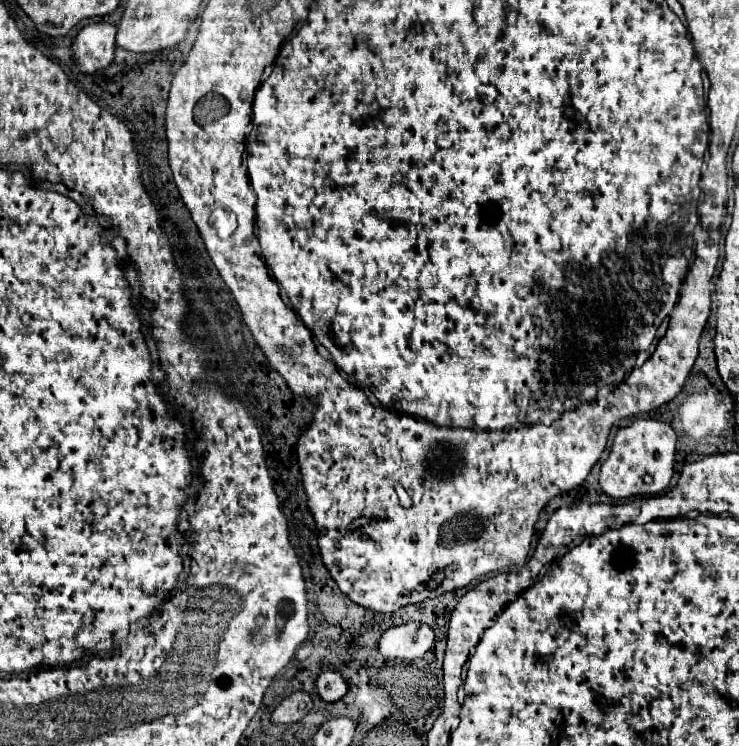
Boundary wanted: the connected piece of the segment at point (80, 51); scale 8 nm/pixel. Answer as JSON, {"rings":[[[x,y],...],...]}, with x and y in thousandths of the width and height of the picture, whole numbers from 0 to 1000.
{"rings":[[[119,31],[97,58],[100,82],[108,95],[130,98],[143,92],[154,82],[157,68],[157,42],[152,31]]]}

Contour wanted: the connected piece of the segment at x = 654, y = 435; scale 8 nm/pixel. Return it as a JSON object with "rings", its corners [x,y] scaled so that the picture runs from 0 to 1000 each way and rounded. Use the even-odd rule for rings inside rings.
{"rings":[[[863,562],[834,580],[825,610],[815,621],[812,653],[820,664],[831,669],[890,664],[890,655],[901,655],[909,642],[912,607],[915,607],[915,578],[904,567],[885,562]]]}

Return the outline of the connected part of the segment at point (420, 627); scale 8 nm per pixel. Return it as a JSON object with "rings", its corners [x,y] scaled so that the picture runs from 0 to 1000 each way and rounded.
{"rings":[[[555,832],[528,840],[512,859],[512,870],[525,883],[566,883],[587,867],[587,843],[576,835]]]}

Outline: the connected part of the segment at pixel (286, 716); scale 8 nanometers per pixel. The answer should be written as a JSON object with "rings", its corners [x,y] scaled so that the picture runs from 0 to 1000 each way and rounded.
{"rings":[[[398,926],[390,932],[368,956],[371,969],[398,969],[406,966],[422,950],[422,934],[414,926]]]}

